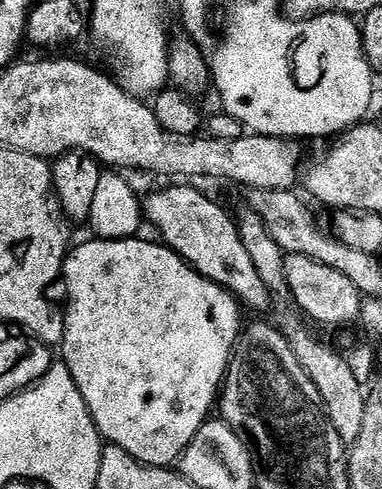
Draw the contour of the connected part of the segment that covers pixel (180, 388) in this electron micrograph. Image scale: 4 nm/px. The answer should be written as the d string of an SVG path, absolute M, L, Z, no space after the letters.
M139 236L123 237L117 241L91 240L85 245L78 246L77 249L75 246L64 259L62 273L65 278L68 276L68 309L66 308L64 313L62 364L73 376L74 383L77 384L78 391L81 392L82 399L85 400L86 407L93 417L97 431L107 444L122 447L122 451L126 451L133 459L141 461L144 465L153 465L159 469L175 466L188 444L194 439L194 435L198 435L204 422L209 420L211 413L208 412L211 409L213 412L217 404L224 377L228 373L232 352L235 351L242 332L242 324L240 325L242 306L229 289L224 289L218 283L203 277L198 270L186 264L175 251L163 243L155 245L152 241L140 241Z

